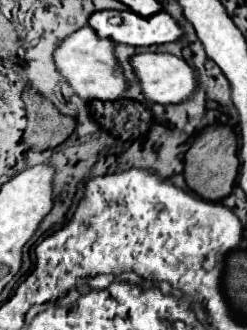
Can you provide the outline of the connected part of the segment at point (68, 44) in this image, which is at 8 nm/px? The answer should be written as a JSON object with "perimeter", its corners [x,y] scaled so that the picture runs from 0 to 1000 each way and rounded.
{"perimeter":[[[332,82],[308,100],[291,100],[283,112],[267,112],[243,142],[219,161],[219,191],[235,203],[235,215],[275,239],[275,252],[300,264],[308,288],[340,306],[462,306],[478,294],[494,294],[494,282],[526,264],[518,239],[494,221],[494,203],[470,179],[462,161],[470,130],[421,112],[397,112],[381,100],[381,88],[364,82]]]}

